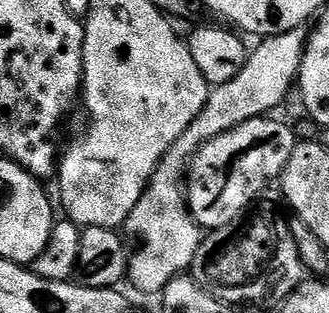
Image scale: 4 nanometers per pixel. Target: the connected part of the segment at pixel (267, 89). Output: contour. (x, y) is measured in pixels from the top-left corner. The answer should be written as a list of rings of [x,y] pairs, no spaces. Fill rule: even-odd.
[[[301,28],[265,37],[261,41],[264,43],[249,53],[242,72],[238,72],[234,80],[226,80],[226,84],[209,89],[202,112],[194,116],[186,132],[182,132],[182,136],[178,136],[178,140],[170,144],[166,156],[162,156],[148,187],[144,189],[144,194],[138,200],[134,212],[130,212],[126,223],[126,230],[140,238],[136,255],[132,254],[127,263],[126,278],[142,293],[159,295],[171,278],[192,269],[192,261],[202,237],[201,227],[192,219],[186,205],[186,171],[192,157],[200,151],[202,144],[206,144],[214,136],[230,132],[230,128],[238,128],[238,124],[246,124],[246,120],[271,115],[275,106],[283,104],[288,89],[291,86],[293,89],[300,77],[300,61],[308,36],[309,31]]]

